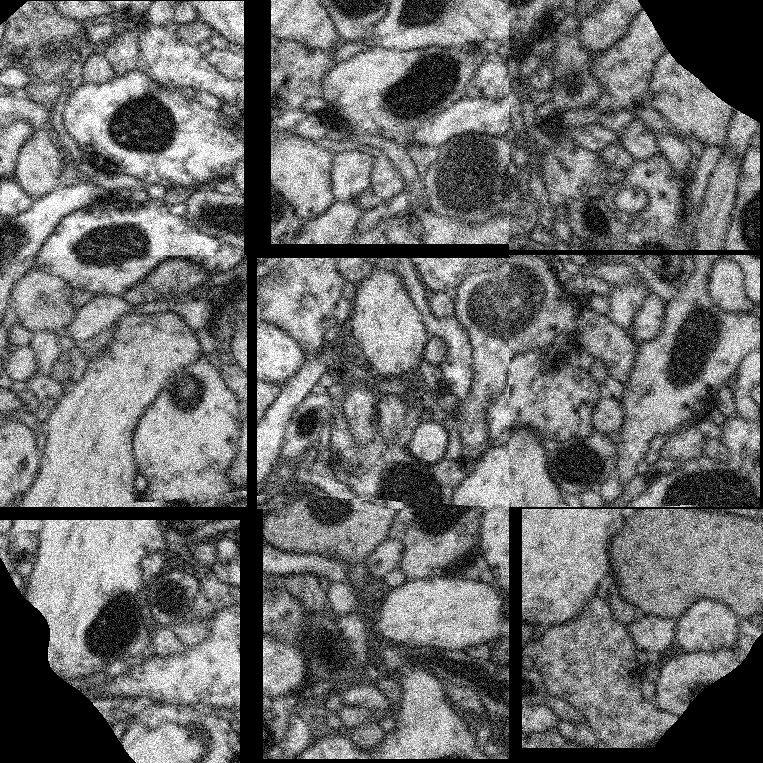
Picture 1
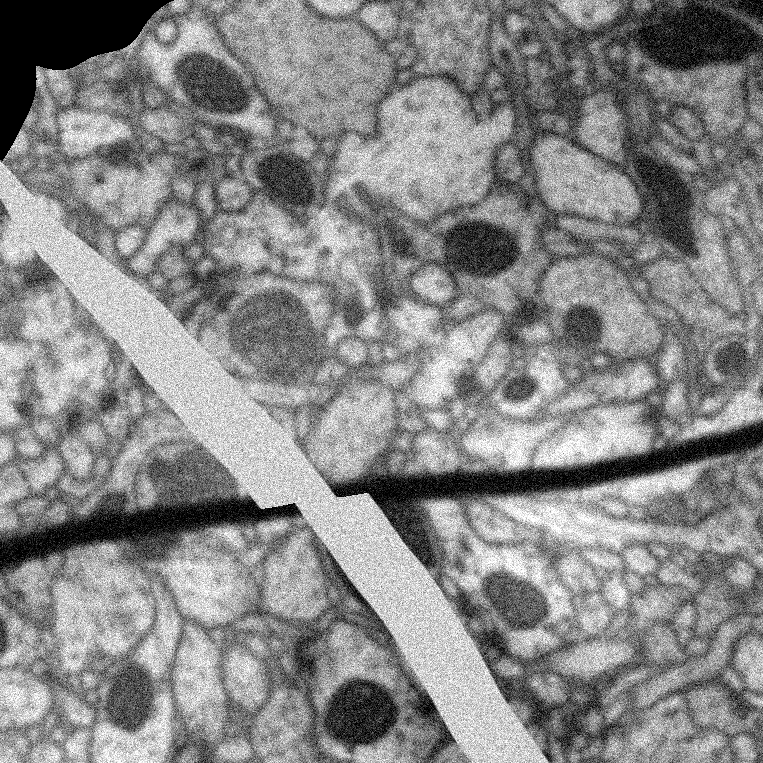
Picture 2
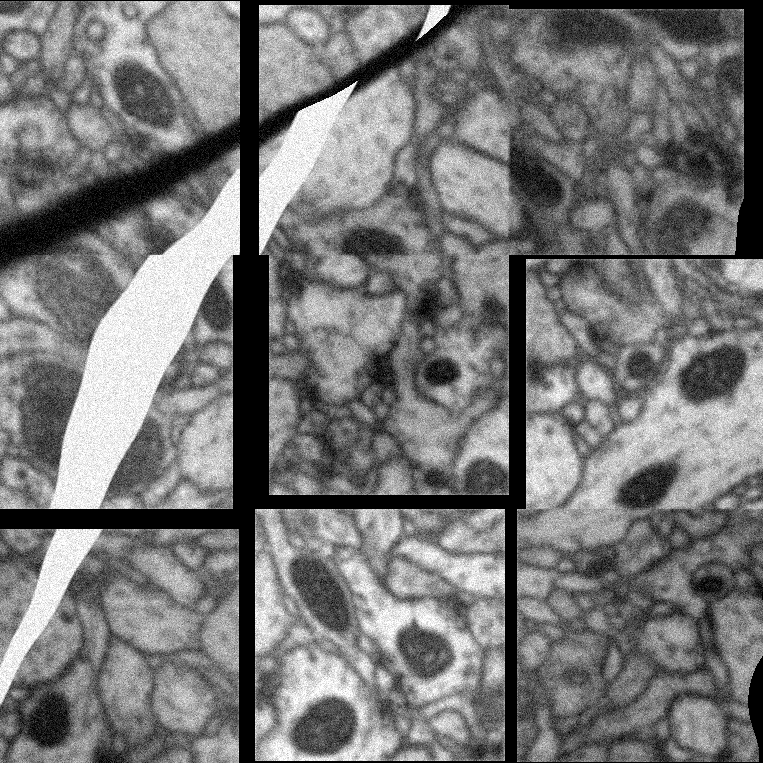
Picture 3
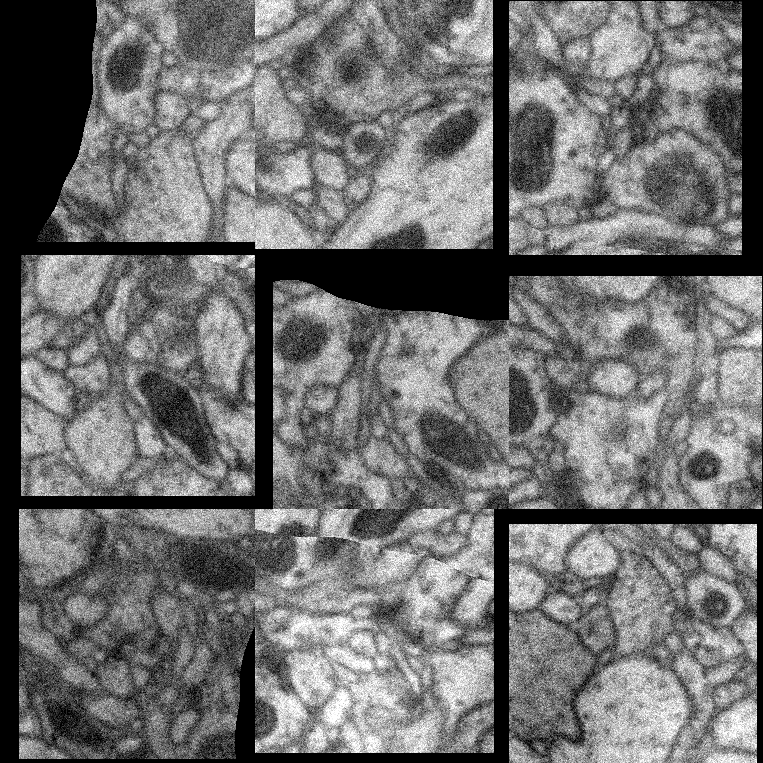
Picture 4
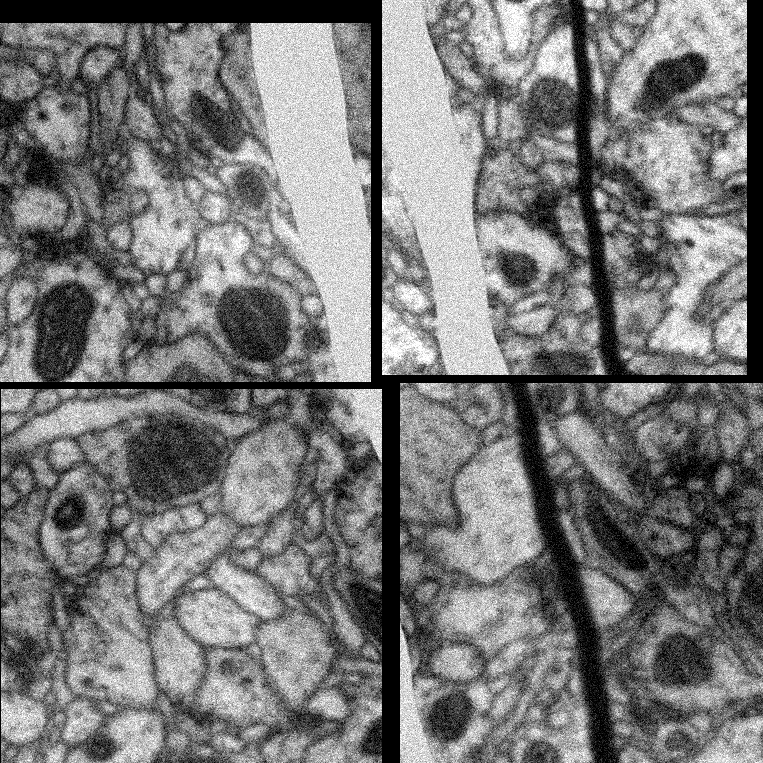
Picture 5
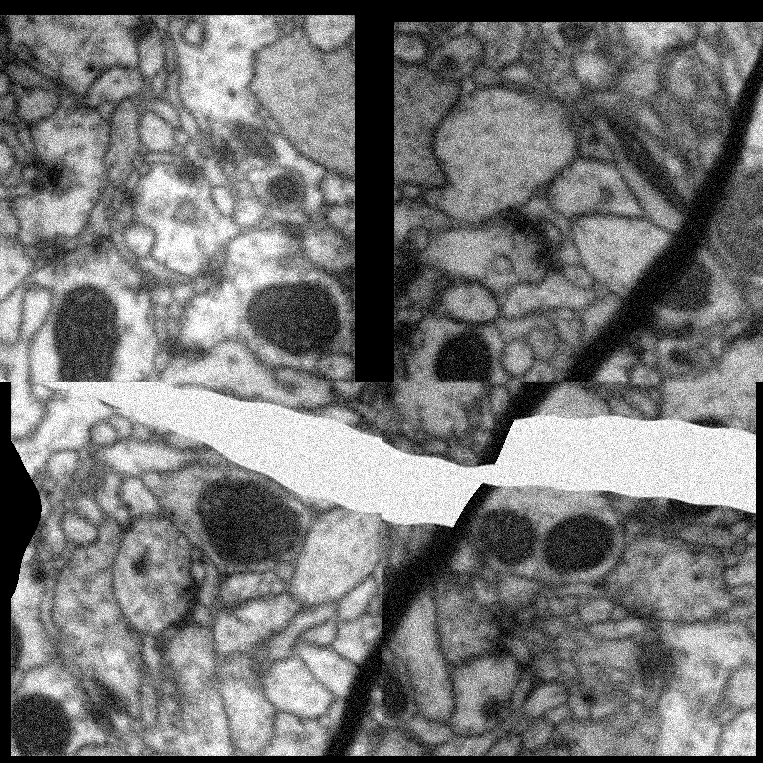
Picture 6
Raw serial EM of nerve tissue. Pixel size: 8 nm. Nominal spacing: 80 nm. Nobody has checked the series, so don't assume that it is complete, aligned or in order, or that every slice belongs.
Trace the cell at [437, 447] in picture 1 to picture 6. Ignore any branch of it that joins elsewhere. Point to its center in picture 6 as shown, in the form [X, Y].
[471, 303]

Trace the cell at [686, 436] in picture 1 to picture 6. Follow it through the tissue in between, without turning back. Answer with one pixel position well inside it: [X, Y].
[155, 133]

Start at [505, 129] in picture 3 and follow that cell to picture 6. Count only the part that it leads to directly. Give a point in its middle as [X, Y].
[589, 185]

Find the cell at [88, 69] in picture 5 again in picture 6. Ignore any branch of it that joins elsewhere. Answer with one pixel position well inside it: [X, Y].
[114, 85]

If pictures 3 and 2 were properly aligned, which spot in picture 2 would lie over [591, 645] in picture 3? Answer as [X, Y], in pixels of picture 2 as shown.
[664, 595]

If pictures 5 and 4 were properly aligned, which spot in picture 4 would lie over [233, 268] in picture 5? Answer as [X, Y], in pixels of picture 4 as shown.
[707, 66]

